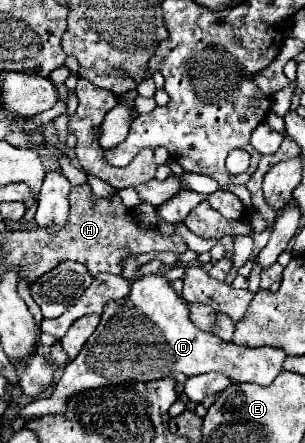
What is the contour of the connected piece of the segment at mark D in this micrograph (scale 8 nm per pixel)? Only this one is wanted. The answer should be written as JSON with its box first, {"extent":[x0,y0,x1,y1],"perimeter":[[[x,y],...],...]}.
{"extent":[22,273,286,417],"perimeter":[[[158,273],[140,277],[132,283],[132,291],[126,299],[112,301],[102,313],[102,321],[82,351],[64,369],[62,379],[56,383],[56,391],[50,399],[36,399],[26,405],[22,417],[40,417],[64,413],[70,395],[80,391],[92,391],[96,387],[108,387],[130,381],[156,381],[170,377],[170,373],[184,373],[186,377],[202,375],[208,371],[220,371],[236,383],[270,385],[282,371],[286,353],[276,347],[240,347],[212,333],[200,331],[188,317],[188,305],[170,287],[170,281]]]}

